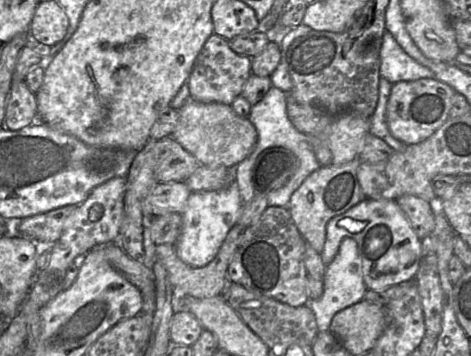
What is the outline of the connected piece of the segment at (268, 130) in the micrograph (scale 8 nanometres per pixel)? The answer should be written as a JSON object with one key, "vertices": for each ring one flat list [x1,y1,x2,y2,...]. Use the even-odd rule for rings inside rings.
{"vertices":[[271,86,269,91,261,101,252,106,248,119,254,125,258,133,258,139,253,151,234,169,245,169,254,166,260,155,273,148,285,148,292,151,299,159,300,164,309,164,309,167,304,172,311,172,318,170,321,165,317,161,314,152,307,141,307,136,299,132,291,123,287,116,287,94,282,90]]}

